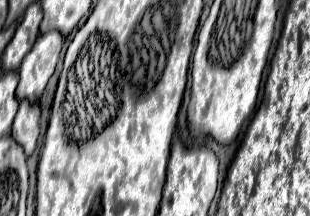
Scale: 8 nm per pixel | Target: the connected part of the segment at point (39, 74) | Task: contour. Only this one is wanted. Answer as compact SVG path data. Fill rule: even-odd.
M48 31L40 35L30 49L30 53L24 57L22 67L20 67L20 83L16 89L16 97L22 101L32 101L38 103L48 79L52 77L60 51L62 51L64 37L60 31Z

